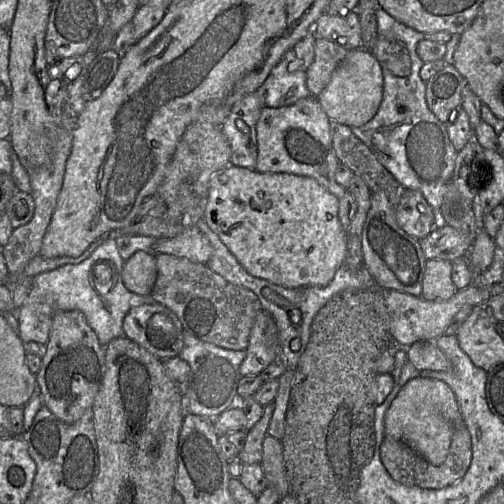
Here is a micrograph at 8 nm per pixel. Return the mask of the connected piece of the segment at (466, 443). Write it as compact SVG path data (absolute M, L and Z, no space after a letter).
M465 426L457 429L452 436L445 461L438 466L430 464L405 442L390 436L386 436L383 440L380 453L383 465L395 481L406 486L417 486L423 489L441 489L456 484L466 474L472 461L472 439Z

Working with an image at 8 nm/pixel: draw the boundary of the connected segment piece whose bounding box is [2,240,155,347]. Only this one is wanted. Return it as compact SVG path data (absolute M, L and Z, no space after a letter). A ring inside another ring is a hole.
M108 240L81 263L65 264L32 277L30 291L21 307L13 312L3 313L2 316L12 328L17 328L17 334L22 342L34 341L45 346L53 314L56 311L78 310L85 316L100 344L106 347L112 339L125 336L123 320L131 308L155 302L150 295L134 294L124 286L122 280L124 262L116 241ZM101 265L109 265L111 270L115 270L112 271L111 277L103 277L105 269L100 267Z

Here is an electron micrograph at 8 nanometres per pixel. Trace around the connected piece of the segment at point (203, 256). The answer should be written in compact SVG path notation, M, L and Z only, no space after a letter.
M190 226L174 237L156 239L153 244L153 252L206 264L212 255L213 249L207 237L198 227Z

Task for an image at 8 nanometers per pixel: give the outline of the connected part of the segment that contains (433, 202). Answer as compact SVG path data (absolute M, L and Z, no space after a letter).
M376 7L375 16L376 16L376 20L377 20L377 23L376 23L377 37L385 37L386 39L396 39L396 40L399 40L399 41L403 42L406 45L406 48L407 48L408 53L409 53L410 58L411 58L411 73L407 77L398 77L398 76L394 76L387 68L381 68L382 74L383 74L383 96L382 96L382 100L381 100L381 103L379 105L379 108L377 110L376 114L367 123L363 124L362 126L350 127L350 128L351 128L351 131L353 132L353 134L358 139L360 139L373 152L373 154L376 156L378 161L389 172L392 173L394 178L404 188L406 188L406 189L414 189L414 190L419 191L423 195L425 200L428 202L428 204L435 211L438 211L438 216L439 216L439 209L441 207L443 197L444 197L444 195L446 193L447 186L448 186L449 182L453 178L453 173L454 173L454 170L455 170L456 156L457 156L458 151L455 149L454 145L452 144L452 142L451 142L451 140L449 138L446 123L441 122L435 116L435 114L429 109L429 107L427 105L427 101L426 101L426 82L424 82L420 77L420 70L421 70L422 66L424 65L424 62L422 61L422 59L419 57L419 55L417 53L418 43L424 39L425 34L423 34L423 33L421 33L421 32L419 32L419 31L417 31L417 30L415 30L415 29L413 29L411 27L408 27L408 26L404 25L401 22L398 22L391 15L389 15L386 11L384 11L381 7Z

